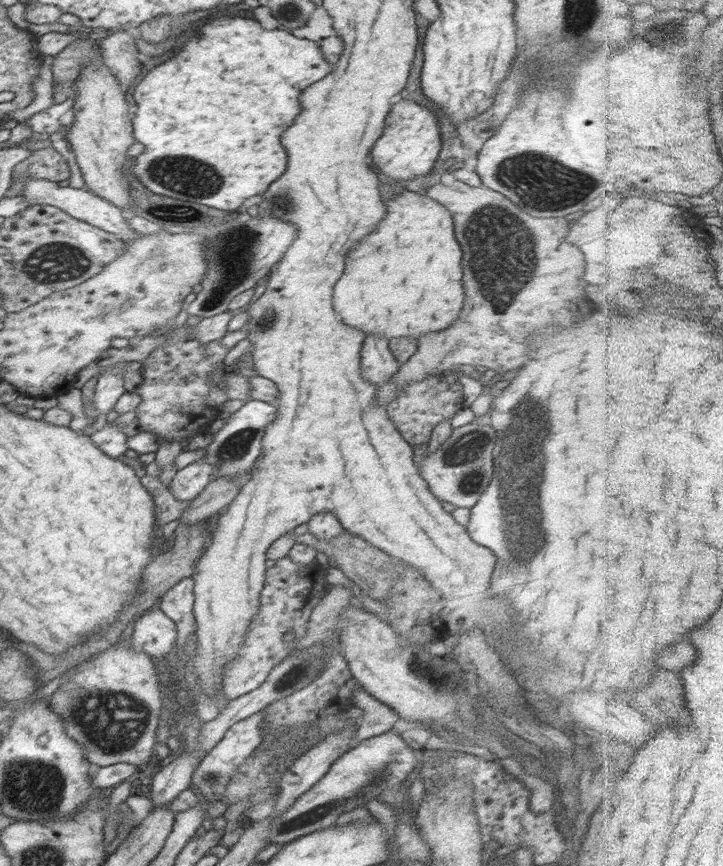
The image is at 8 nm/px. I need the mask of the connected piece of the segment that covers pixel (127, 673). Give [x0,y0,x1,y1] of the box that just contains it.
[50,646,162,766]

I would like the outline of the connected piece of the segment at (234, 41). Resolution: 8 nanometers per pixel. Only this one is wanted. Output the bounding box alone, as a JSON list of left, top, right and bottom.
[130,17,334,210]

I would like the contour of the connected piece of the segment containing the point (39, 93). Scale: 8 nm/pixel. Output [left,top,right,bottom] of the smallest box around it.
[10,55,55,123]

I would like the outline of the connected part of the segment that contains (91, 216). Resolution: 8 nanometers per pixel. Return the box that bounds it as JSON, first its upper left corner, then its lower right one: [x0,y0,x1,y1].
[21,179,141,241]

